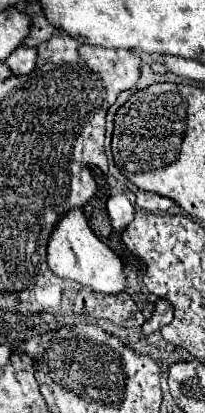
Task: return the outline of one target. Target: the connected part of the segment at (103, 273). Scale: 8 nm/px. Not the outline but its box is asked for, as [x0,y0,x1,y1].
[48,210,128,294]

